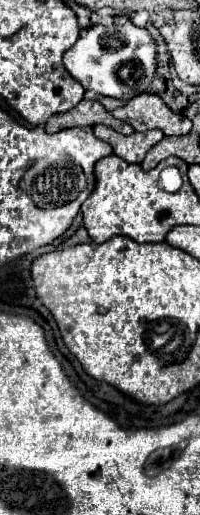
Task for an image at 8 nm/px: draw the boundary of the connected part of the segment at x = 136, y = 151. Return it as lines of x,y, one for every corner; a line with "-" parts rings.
96,124
94,126
94,134
108,142
114,148
114,154
120,156
122,160
130,162
130,164
140,164
146,156
146,152
162,140
162,132
160,130
148,130
148,132
134,132
130,136
124,136
120,132
116,132
110,126
104,124

